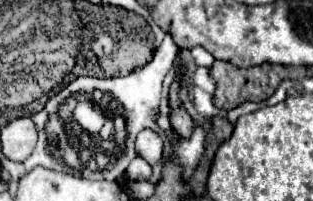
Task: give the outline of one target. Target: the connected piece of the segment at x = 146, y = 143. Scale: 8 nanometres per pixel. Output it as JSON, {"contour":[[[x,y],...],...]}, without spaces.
{"contour":[[[143,129],[137,135],[135,147],[137,147],[139,157],[143,157],[149,165],[155,165],[155,163],[159,163],[163,159],[163,139],[153,129]]]}

